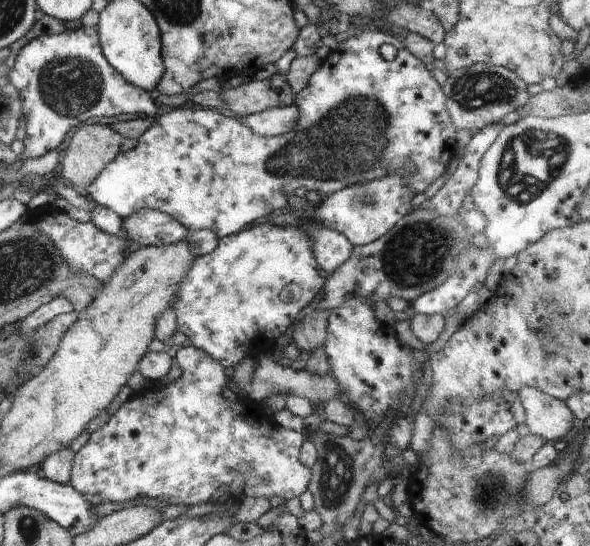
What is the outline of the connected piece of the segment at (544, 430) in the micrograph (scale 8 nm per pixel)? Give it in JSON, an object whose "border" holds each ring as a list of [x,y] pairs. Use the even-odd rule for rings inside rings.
{"border":[[[522,386],[518,394],[527,416],[527,426],[534,436],[545,442],[556,442],[571,430],[574,416],[565,401],[544,394],[534,386]]]}

